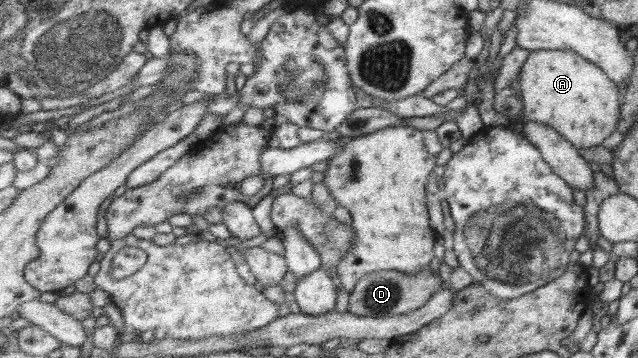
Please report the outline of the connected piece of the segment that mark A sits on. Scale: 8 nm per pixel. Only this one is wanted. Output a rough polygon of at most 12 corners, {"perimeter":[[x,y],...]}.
{"perimeter":[[573,50],[530,51],[523,109],[574,148],[600,145],[619,92]]}

